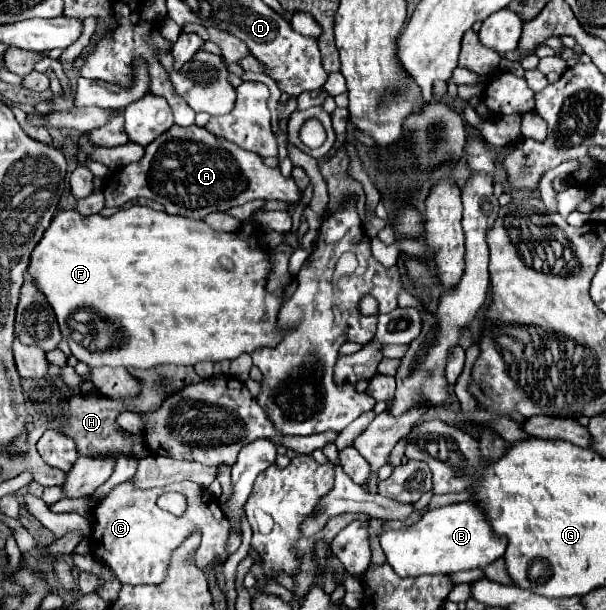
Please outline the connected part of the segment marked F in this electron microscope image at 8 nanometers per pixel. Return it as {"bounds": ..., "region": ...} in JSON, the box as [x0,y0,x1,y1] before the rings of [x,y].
{"bounds":[27,205,283,369],"region":[[[131,205],[129,209],[119,209],[117,213],[103,217],[103,215],[81,215],[75,209],[65,209],[59,215],[53,217],[51,225],[47,227],[47,233],[43,233],[41,241],[31,253],[31,261],[27,267],[29,281],[35,283],[41,293],[45,293],[47,303],[57,315],[59,329],[63,333],[63,339],[69,343],[71,353],[87,363],[89,367],[137,367],[137,369],[151,369],[161,363],[175,363],[175,365],[195,365],[199,361],[223,361],[223,359],[235,359],[241,353],[251,353],[257,347],[275,345],[279,341],[279,333],[275,333],[277,325],[277,313],[281,307],[281,293],[283,289],[269,293],[265,289],[267,275],[271,271],[269,255],[263,251],[249,249],[247,241],[237,237],[235,233],[223,233],[207,227],[203,221],[169,215],[165,211],[155,211],[151,207],[143,205]]]}

